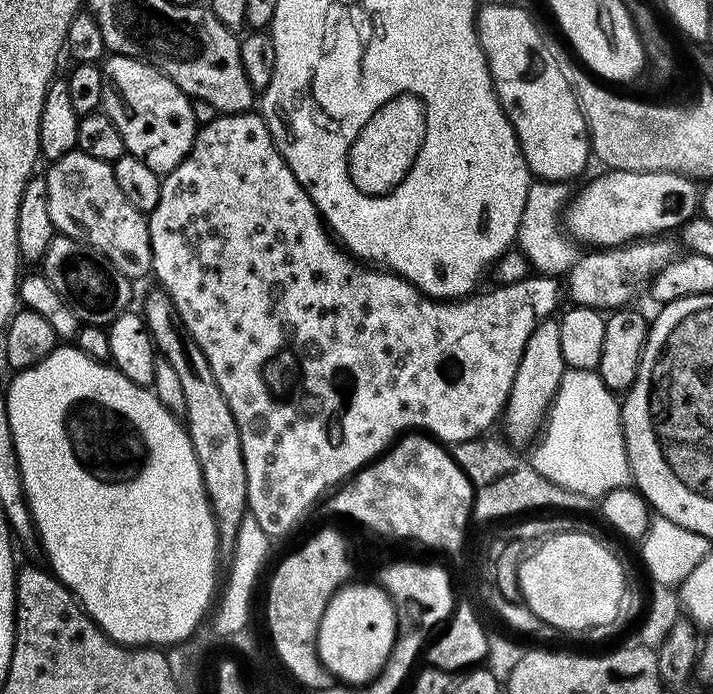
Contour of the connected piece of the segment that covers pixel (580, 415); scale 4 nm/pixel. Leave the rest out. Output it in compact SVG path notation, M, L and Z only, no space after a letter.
M577 368L565 371L563 380L546 413L543 425L544 437L540 445L530 455L530 463L550 482L562 486L571 492L586 494L593 498L602 498L610 490L629 487L631 472L629 458L626 454L624 431L620 425L620 405L617 393L603 384L596 372L587 372Z

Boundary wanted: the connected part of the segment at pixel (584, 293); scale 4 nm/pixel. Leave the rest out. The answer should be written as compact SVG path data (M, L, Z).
M641 238L619 248L588 250L566 275L566 296L578 308L615 310L626 308L640 291L651 285L652 279L674 258L668 238Z

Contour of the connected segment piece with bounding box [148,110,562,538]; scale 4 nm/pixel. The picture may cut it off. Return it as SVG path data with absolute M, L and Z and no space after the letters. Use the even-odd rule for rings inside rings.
M252 110L220 114L216 120L210 122L208 125L199 125L196 137L190 146L190 150L186 154L186 158L182 158L182 162L178 162L178 166L174 166L174 170L170 170L166 173L160 181L158 206L154 206L154 210L148 216L148 229L150 230L150 246L152 247L152 272L154 276L160 279L159 287L167 292L168 297L176 304L176 309L182 318L182 322L186 326L186 330L194 338L194 342L198 342L198 350L202 350L202 354L206 354L206 362L210 362L210 370L214 370L214 379L218 382L218 390L222 390L222 398L226 398L226 406L230 406L230 414L234 414L234 422L238 426L238 434L242 438L242 462L246 462L248 511L254 523L260 526L262 530L265 531L265 534L271 538L286 535L287 532L311 510L312 503L314 503L320 495L323 497L325 493L335 489L341 482L347 481L349 478L355 476L364 465L371 464L393 441L405 435L409 430L419 430L421 433L427 434L448 446L461 444L467 440L473 440L476 436L485 435L485 433L489 431L487 428L490 427L496 419L499 421L502 413L505 411L508 395L511 392L511 387L514 386L515 375L518 373L519 363L522 362L523 351L526 350L526 344L530 342L530 334L534 334L534 330L539 324L549 319L549 317L555 313L552 311L559 306L560 296L562 300L561 281L555 276L539 274L529 274L524 280L516 281L513 284L492 286L489 292L482 293L483 291L481 291L479 294L466 296L459 300L433 300L431 296L425 296L424 293L419 292L412 283L408 280L403 280L402 277L397 276L396 273L381 270L376 266L365 266L363 263L357 262L337 243L332 233L328 231L324 219L320 216L319 210L314 206L314 202L306 194L306 190L300 185L298 178L294 178L290 166L286 166L282 154L276 149L276 143L272 140L272 135L266 126L263 116Z

